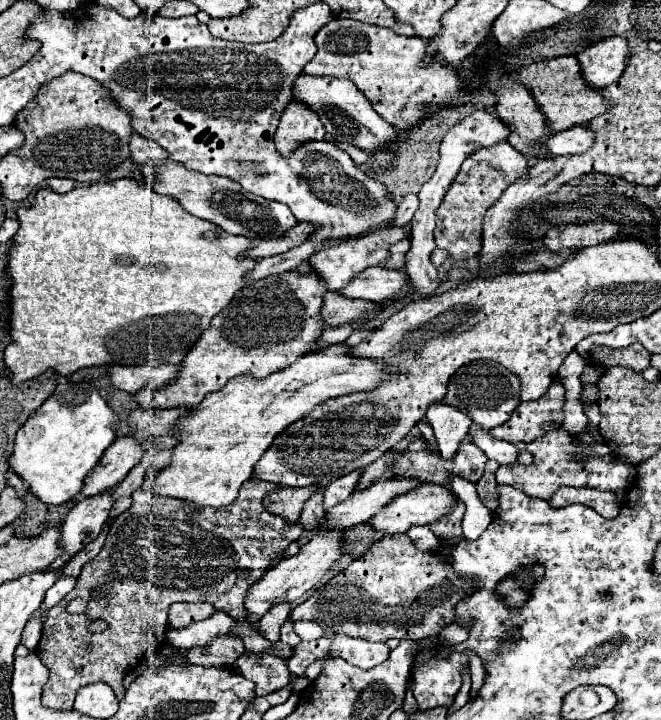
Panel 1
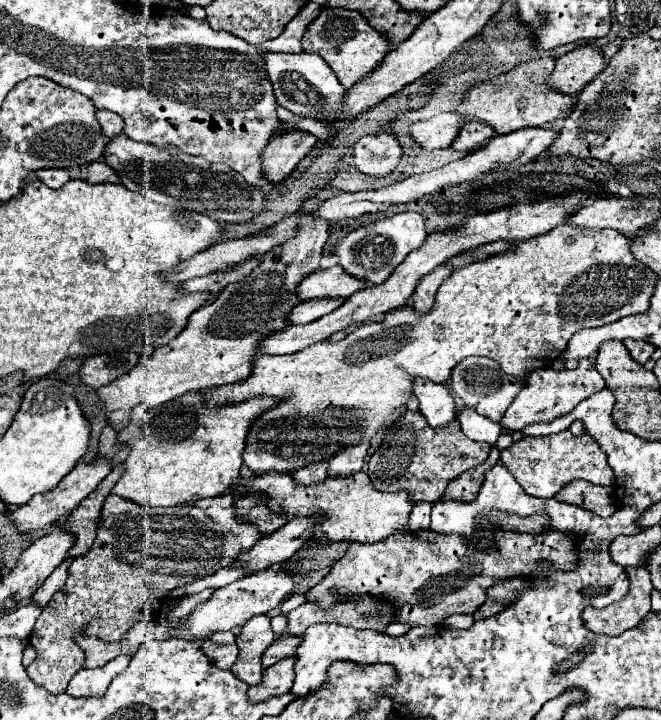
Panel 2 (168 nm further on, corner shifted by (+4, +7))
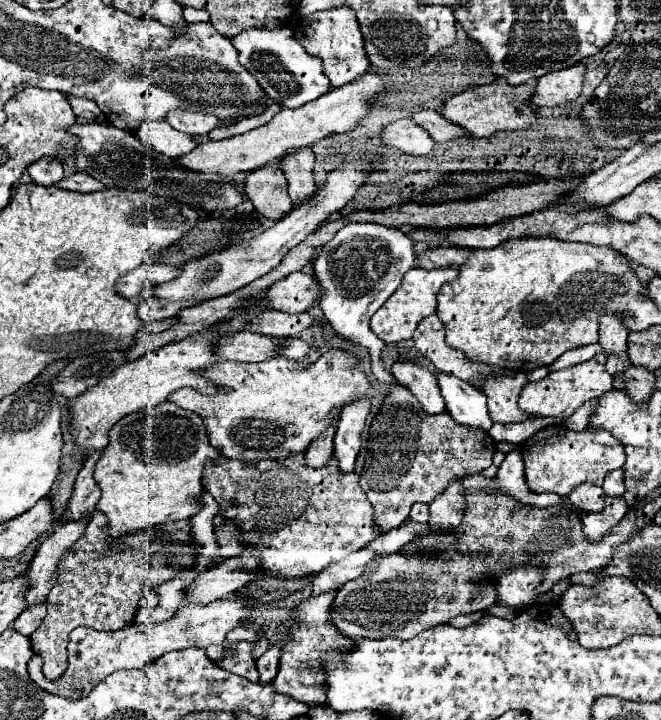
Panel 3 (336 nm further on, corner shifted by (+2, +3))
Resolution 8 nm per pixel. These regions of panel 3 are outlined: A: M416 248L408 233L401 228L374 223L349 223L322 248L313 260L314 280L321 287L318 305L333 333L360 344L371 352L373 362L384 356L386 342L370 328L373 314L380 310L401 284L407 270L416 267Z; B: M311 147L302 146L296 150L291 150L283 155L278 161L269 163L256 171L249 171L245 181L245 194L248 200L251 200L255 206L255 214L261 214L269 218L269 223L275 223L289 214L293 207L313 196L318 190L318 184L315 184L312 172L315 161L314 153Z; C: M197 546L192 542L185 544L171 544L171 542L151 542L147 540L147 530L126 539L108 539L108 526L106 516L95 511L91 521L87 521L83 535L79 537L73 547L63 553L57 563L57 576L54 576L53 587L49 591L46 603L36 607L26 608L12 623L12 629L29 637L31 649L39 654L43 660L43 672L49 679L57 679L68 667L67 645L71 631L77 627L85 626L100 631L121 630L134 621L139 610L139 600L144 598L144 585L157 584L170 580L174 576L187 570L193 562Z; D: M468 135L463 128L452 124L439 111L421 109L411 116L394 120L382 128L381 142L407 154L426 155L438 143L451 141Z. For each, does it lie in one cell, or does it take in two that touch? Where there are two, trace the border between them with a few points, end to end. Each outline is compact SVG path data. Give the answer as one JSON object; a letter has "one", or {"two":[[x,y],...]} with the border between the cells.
{"A":"one","B":{"two":[[278,160],[279,168],[287,182],[288,197],[294,206]]},"C":{"two":[[46,603],[46,612],[42,621],[30,636]]},"D":{"two":[[412,118],[424,131],[437,143]]}}

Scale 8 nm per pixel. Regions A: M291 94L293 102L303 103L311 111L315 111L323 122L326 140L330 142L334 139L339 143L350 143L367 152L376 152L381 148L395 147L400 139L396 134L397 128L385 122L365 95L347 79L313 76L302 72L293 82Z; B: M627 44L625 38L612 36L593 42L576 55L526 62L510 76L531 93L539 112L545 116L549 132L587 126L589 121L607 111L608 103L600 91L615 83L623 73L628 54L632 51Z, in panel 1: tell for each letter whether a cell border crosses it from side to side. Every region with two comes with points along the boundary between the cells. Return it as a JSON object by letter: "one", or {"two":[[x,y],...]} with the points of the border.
{"A":"one","B":{"two":[[575,55],[584,82],[599,92]]}}

